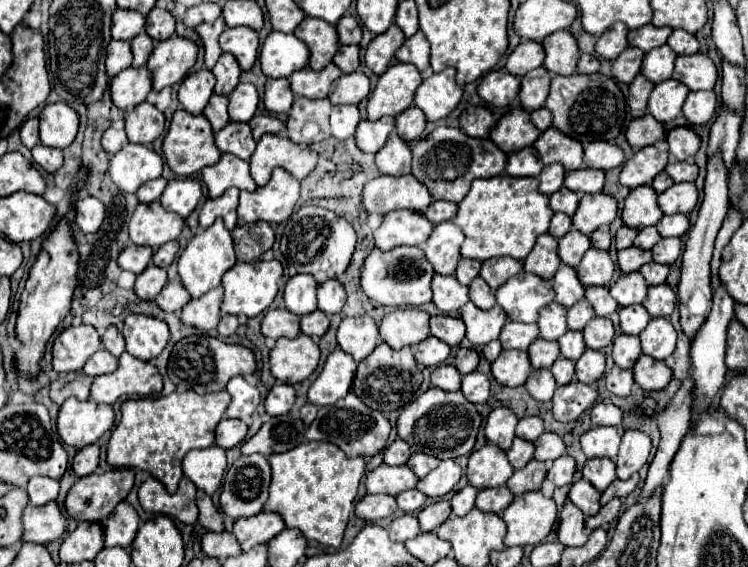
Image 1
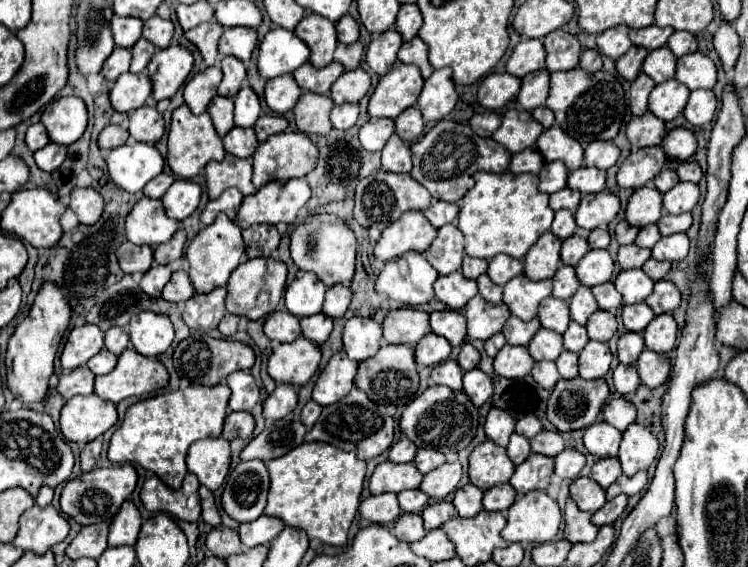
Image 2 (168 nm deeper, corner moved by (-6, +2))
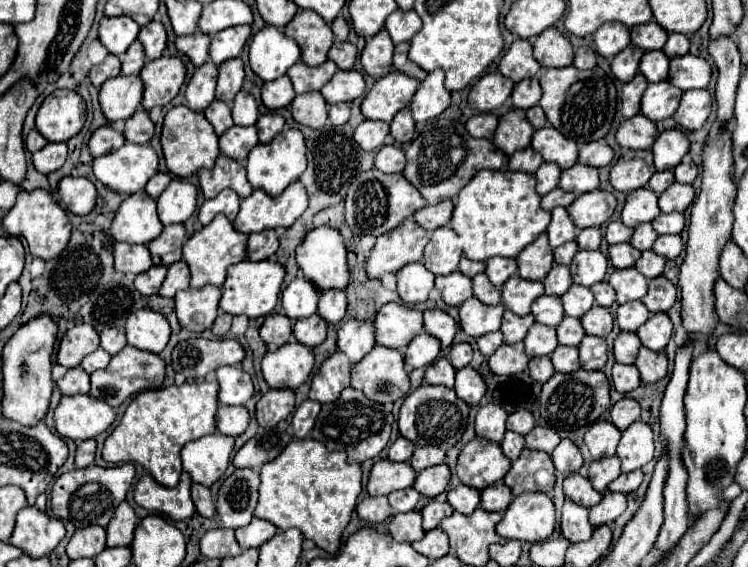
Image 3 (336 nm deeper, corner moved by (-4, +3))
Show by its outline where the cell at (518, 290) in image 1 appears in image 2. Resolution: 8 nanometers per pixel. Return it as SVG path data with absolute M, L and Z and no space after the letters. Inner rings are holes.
M515 276L503 286L503 302L521 320L535 318L539 302L547 296L551 296L551 280L531 282L527 276Z

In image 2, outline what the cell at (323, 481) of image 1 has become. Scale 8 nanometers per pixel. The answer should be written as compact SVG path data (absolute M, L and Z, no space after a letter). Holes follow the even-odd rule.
M303 442L301 446L293 448L285 456L267 462L267 468L269 468L269 476L271 476L271 486L269 486L269 500L265 506L265 514L283 520L287 526L303 528L309 538L317 538L323 544L345 546L347 530L355 518L355 512L359 506L359 496L363 490L361 474L365 480L365 462L359 460L353 452L343 452L331 444Z

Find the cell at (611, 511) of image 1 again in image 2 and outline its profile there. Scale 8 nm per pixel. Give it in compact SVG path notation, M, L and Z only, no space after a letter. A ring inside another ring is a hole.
M619 494L619 496L615 496L611 502L607 502L603 508L599 508L599 510L591 516L591 522L593 522L595 526L613 524L613 522L623 514L625 506L627 506L627 496Z

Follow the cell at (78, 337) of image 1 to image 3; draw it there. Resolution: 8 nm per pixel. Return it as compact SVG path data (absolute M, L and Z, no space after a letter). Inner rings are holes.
M75 325L61 339L57 363L63 367L77 367L97 347L99 347L97 331L89 325Z

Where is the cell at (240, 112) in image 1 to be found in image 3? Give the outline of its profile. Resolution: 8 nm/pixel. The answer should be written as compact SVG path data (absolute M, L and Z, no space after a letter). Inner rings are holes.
M239 91L235 101L233 101L233 121L235 125L255 125L259 117L259 109L257 109L257 101L253 99L253 95Z

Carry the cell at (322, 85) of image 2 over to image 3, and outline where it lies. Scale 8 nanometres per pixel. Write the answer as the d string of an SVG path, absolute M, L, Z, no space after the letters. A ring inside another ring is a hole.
M303 61L295 63L287 75L293 81L295 93L307 93L307 91L321 91L321 87L335 75L339 67L333 61L325 61L319 67L309 67Z

